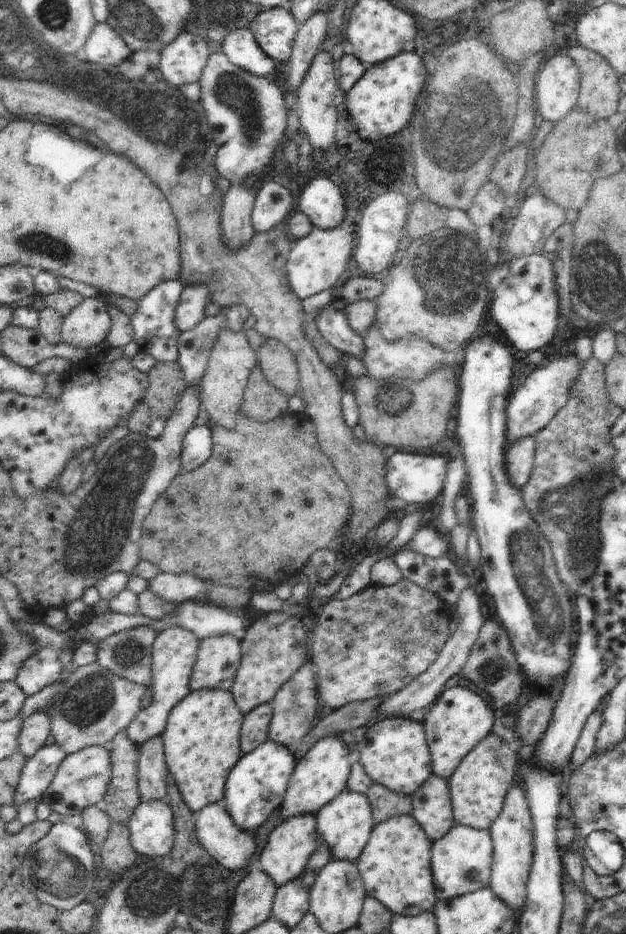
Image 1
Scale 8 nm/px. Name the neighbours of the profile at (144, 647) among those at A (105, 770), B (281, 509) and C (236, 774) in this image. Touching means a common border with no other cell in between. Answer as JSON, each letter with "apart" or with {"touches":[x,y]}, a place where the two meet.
{"A":"apart","B":"apart","C":"apart"}

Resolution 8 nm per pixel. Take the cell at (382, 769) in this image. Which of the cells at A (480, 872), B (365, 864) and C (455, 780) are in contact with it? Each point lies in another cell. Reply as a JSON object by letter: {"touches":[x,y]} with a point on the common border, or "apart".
{"A":"apart","B":"apart","C":"apart"}

